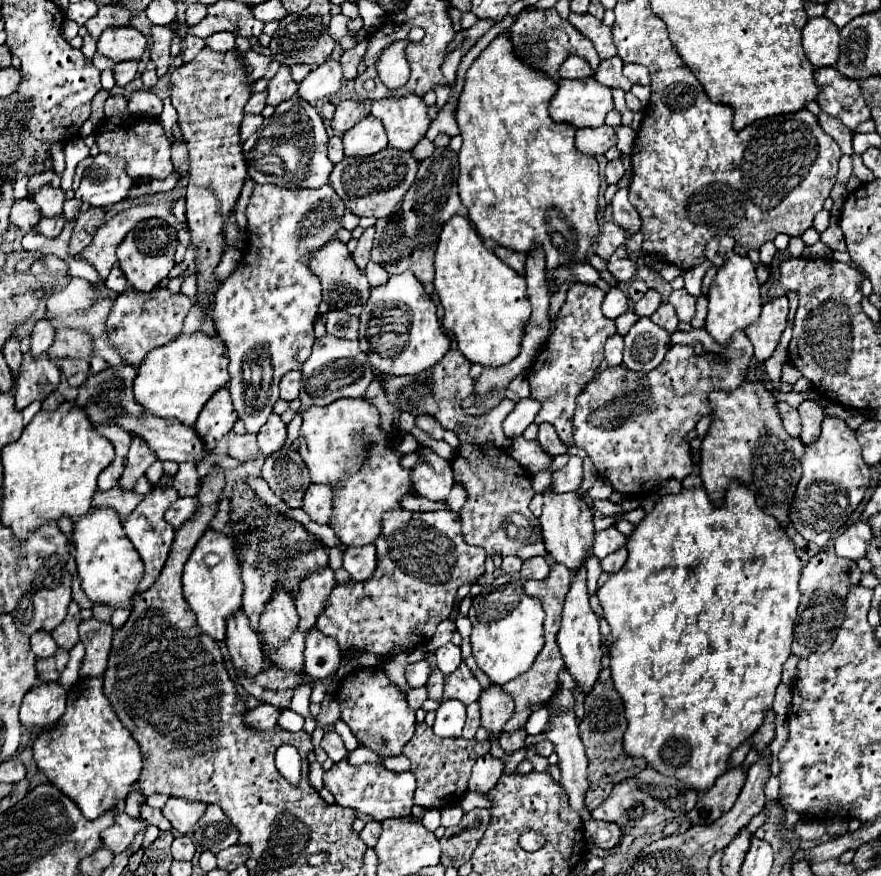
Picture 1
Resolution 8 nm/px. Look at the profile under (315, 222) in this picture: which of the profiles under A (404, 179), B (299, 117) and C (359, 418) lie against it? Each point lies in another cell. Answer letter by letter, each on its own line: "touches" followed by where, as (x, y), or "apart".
A: touches (338, 195)
B: touches (292, 188)
C: apart

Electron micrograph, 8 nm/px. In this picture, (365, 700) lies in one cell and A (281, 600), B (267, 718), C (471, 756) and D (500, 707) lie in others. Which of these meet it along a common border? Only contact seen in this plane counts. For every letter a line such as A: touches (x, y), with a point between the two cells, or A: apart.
A: apart
B: apart
C: touches (410, 739)
D: apart

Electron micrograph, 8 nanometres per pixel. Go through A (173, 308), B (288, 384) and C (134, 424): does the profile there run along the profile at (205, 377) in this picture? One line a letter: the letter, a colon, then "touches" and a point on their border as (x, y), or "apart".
A: touches (157, 347)
B: apart
C: touches (169, 417)

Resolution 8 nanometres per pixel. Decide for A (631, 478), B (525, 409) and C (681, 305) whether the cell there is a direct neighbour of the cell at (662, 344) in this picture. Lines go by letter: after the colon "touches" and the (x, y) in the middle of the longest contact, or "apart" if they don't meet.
A: touches (649, 370)
B: apart
C: apart

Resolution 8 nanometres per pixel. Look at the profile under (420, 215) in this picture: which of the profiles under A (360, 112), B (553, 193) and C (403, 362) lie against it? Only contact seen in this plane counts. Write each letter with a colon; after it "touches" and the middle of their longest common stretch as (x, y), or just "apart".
A: apart
B: touches (457, 180)
C: touches (409, 271)

